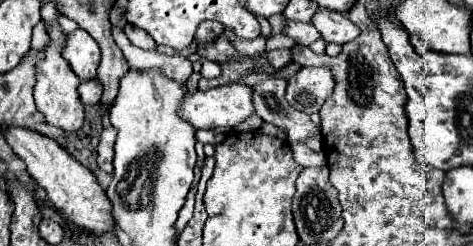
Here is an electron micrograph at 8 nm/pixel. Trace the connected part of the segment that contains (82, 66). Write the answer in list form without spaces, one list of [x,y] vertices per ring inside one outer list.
[[[77,28],[75,32],[69,34],[63,54],[65,54],[65,60],[73,66],[73,72],[81,80],[93,80],[97,76],[101,48],[97,46],[97,42],[93,42],[93,38],[85,30]]]

